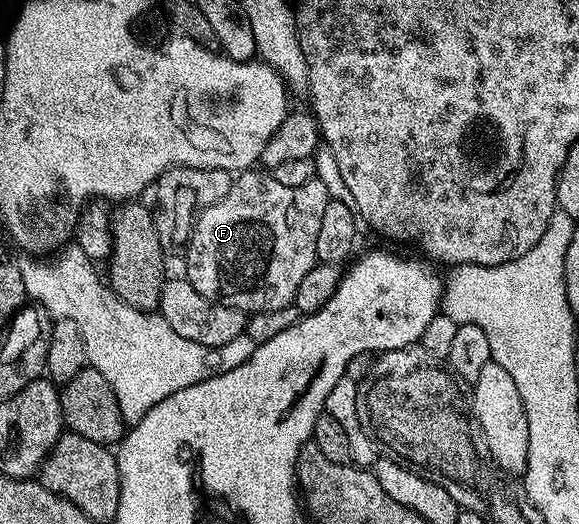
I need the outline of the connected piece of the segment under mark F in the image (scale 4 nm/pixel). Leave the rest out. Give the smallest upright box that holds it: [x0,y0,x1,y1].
[184,169,332,313]

